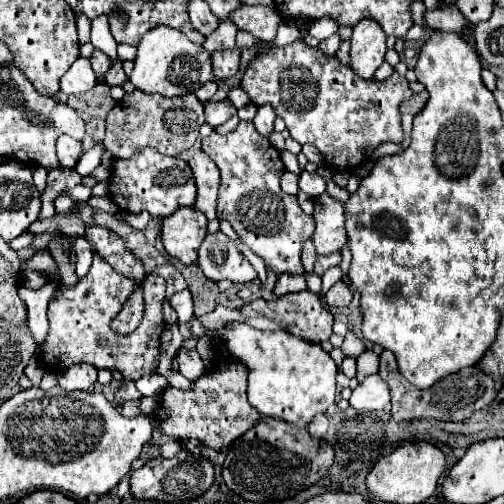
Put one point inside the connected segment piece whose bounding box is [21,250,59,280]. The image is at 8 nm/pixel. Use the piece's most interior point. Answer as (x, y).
(41, 261)

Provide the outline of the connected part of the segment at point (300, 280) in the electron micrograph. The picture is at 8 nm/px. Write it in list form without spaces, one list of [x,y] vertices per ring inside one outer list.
[[[281,274],[277,278],[277,284],[273,288],[273,294],[275,296],[285,296],[285,294],[291,294],[291,292],[301,292],[307,288],[307,282],[305,282],[305,276],[297,276],[297,274]]]

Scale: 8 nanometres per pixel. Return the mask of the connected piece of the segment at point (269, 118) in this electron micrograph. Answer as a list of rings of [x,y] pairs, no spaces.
[[[259,106],[257,116],[253,118],[257,132],[263,136],[269,136],[273,132],[273,122],[275,122],[275,110],[271,106]]]

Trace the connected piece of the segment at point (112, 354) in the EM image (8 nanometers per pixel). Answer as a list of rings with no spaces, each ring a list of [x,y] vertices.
[[[93,250],[93,264],[87,276],[83,276],[73,288],[57,288],[47,310],[49,332],[43,340],[43,346],[39,348],[39,360],[45,372],[59,374],[79,362],[93,364],[95,368],[119,370],[127,380],[139,380],[155,372],[159,364],[161,334],[165,330],[165,320],[161,314],[165,300],[165,280],[153,274],[145,276],[141,282],[135,280],[135,287],[139,284],[143,290],[145,312],[139,328],[133,334],[121,336],[115,334],[109,324],[130,296],[130,280],[132,279],[116,272],[105,260],[101,260]]]

